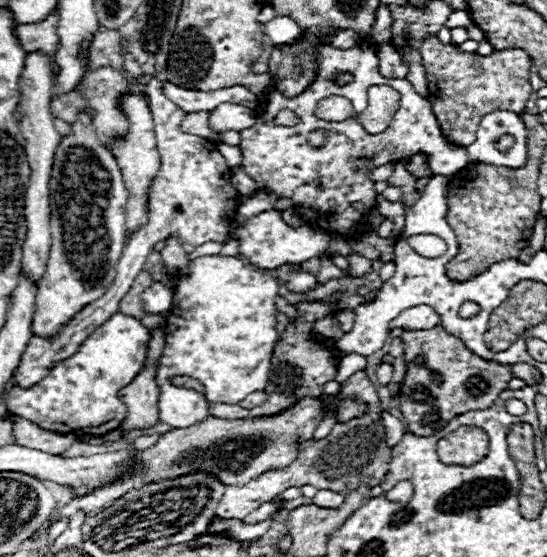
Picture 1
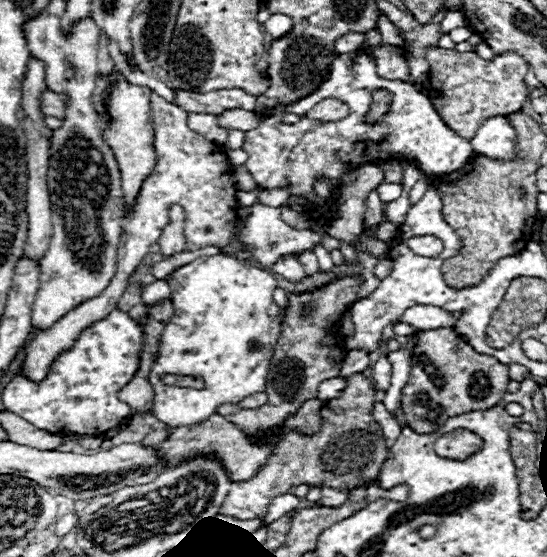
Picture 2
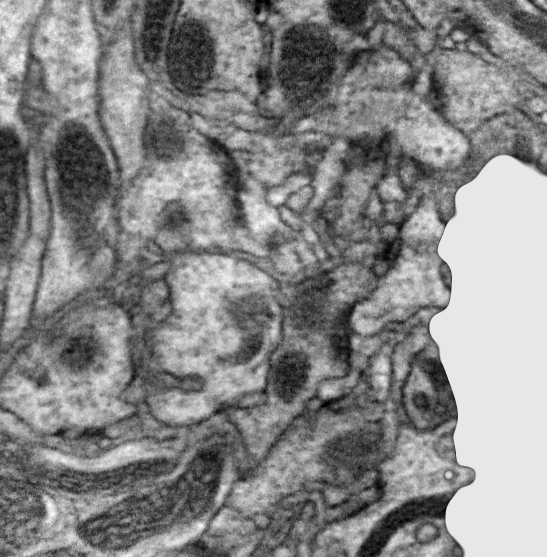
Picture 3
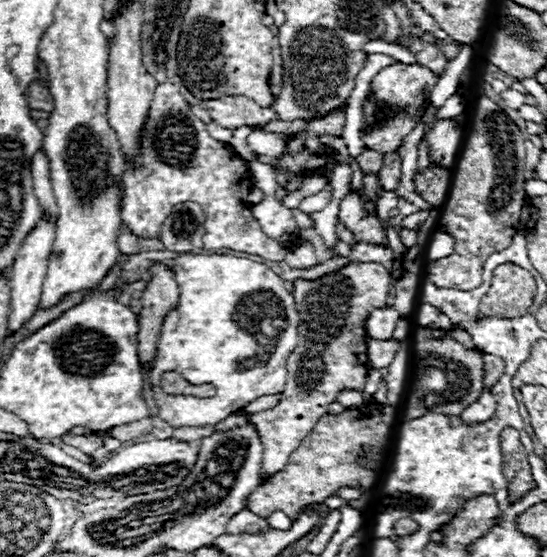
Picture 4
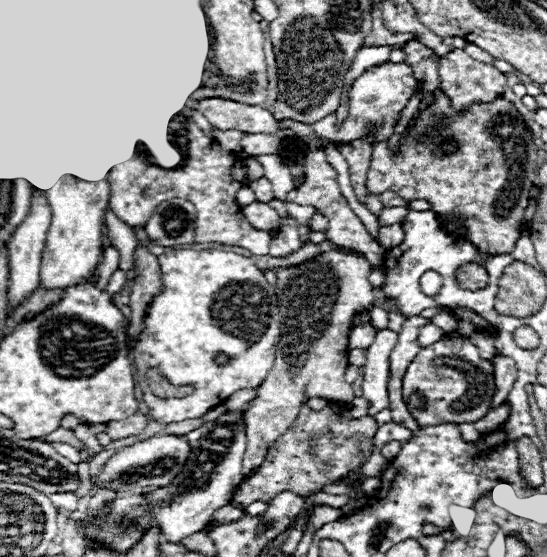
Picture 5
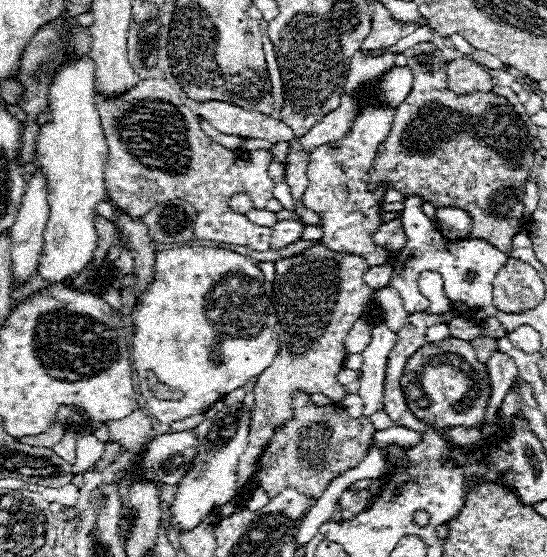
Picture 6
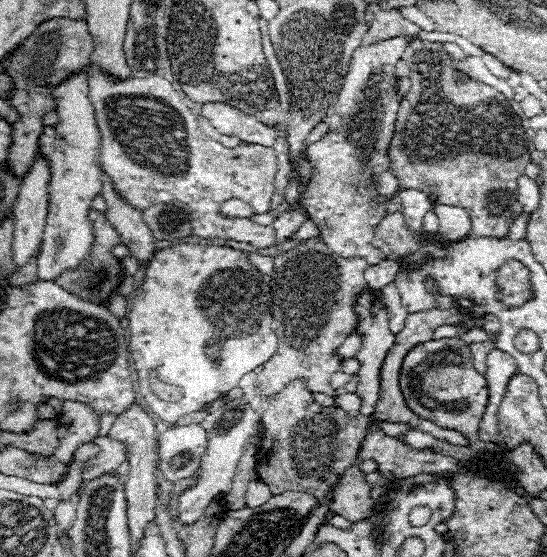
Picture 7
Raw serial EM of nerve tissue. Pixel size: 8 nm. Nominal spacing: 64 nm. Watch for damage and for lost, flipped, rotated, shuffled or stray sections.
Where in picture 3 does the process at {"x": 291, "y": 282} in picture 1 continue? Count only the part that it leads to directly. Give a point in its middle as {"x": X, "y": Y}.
{"x": 286, "y": 260}

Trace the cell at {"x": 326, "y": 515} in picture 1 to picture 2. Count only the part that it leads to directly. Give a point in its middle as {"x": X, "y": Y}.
{"x": 306, "y": 526}

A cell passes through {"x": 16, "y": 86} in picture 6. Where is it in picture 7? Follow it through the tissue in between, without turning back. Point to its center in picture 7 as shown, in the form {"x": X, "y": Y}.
{"x": 1, "y": 86}

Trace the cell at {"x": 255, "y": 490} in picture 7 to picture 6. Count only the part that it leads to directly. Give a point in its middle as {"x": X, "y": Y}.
{"x": 258, "y": 500}

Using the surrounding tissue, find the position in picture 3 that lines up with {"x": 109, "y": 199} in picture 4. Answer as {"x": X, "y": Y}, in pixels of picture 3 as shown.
{"x": 101, "y": 197}

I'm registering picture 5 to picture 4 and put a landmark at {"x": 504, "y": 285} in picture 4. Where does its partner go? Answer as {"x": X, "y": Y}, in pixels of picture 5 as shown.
{"x": 516, "y": 288}

